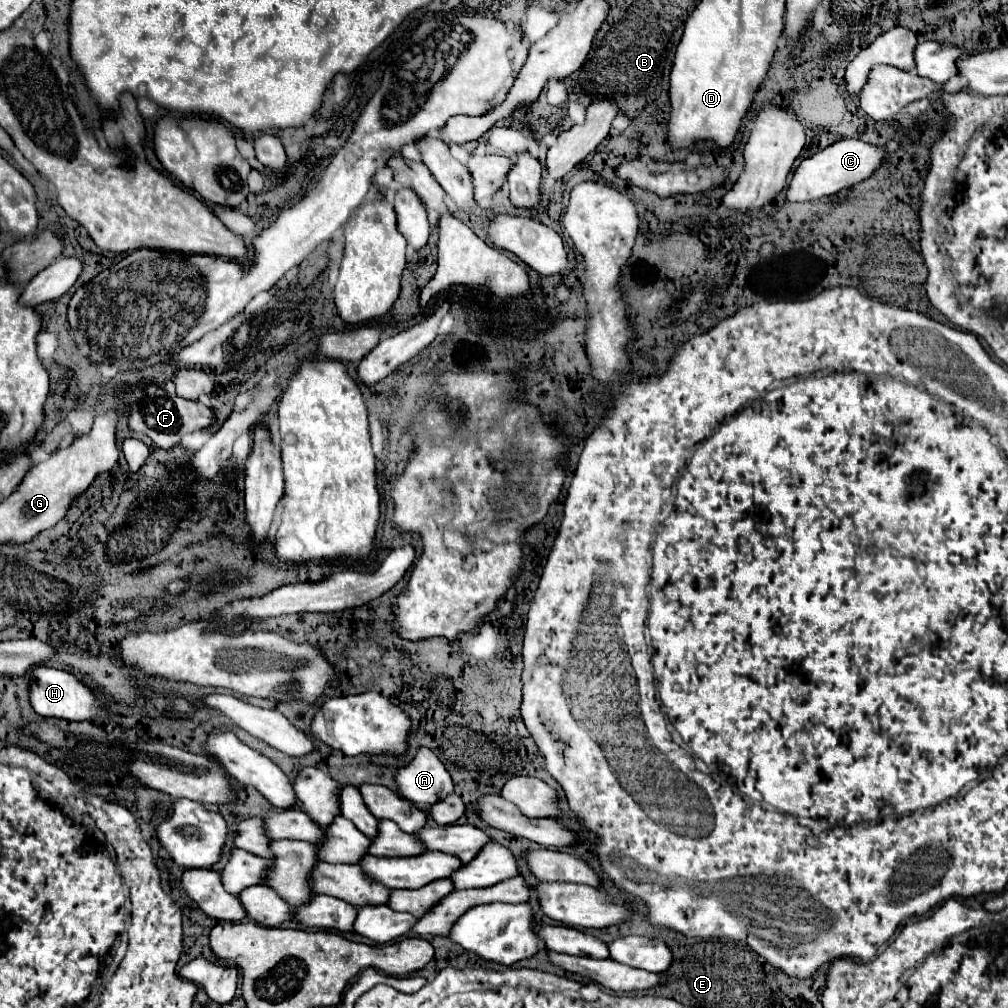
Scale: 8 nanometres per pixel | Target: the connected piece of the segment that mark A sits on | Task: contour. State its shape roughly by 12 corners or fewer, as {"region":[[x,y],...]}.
{"region":[[421,747],[397,771],[401,795],[431,807],[453,793],[441,759]]}

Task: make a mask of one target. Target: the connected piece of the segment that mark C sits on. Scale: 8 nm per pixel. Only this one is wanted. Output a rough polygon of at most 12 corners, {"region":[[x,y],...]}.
{"region":[[859,139],[801,161],[787,201],[821,199],[865,181],[885,149]]}

